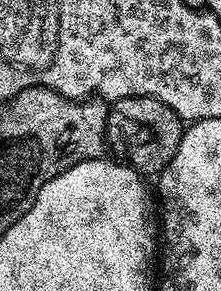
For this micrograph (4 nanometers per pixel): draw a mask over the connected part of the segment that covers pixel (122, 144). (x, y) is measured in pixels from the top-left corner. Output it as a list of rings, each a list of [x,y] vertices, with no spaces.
[[[127,97],[108,105],[107,144],[117,153],[113,153],[117,158],[144,175],[158,175],[167,167],[185,128],[185,122],[170,106],[153,97]]]

